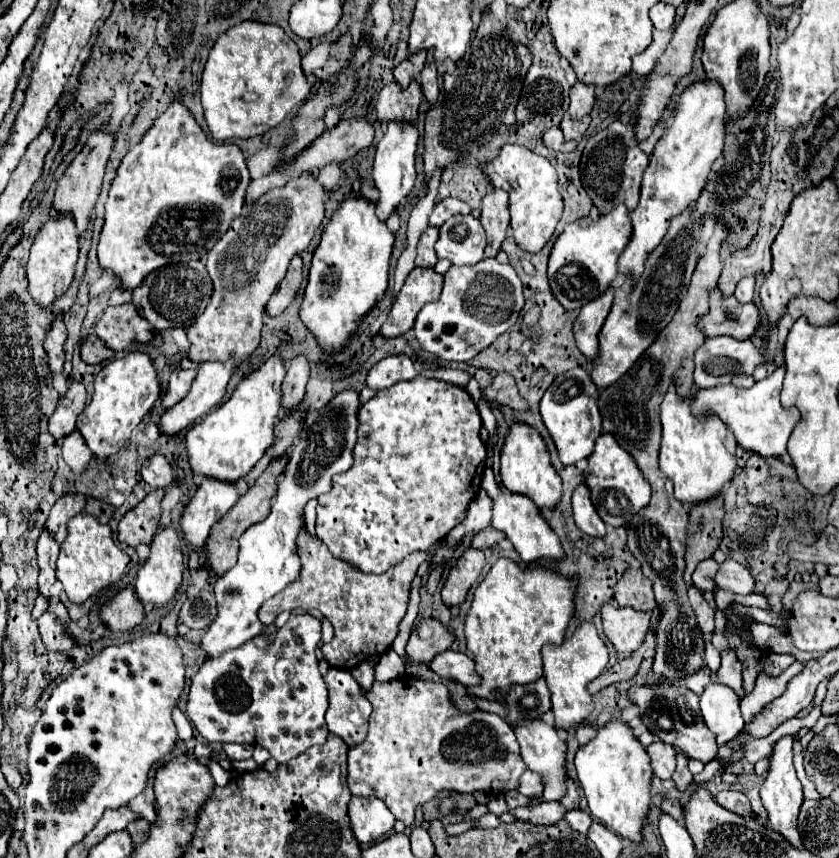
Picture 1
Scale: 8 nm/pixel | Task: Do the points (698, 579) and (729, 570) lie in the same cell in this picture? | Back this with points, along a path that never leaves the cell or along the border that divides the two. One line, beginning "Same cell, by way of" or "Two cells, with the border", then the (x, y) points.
Two cells, with the border (716, 588), (716, 583), (714, 582), (714, 572), (717, 572), (717, 569), (720, 565)

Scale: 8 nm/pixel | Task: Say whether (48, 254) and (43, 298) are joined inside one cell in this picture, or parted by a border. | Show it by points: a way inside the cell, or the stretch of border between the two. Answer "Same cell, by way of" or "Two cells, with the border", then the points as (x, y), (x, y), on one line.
Same cell, by way of (49, 276)

